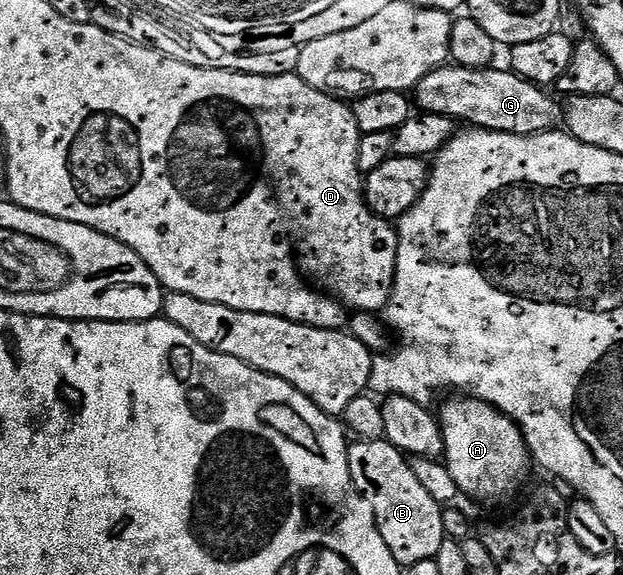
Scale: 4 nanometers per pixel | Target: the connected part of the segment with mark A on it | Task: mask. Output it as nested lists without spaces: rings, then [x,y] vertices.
[[[456,395],[453,401],[445,403],[438,409],[440,430],[444,436],[444,456],[450,475],[454,475],[454,483],[458,483],[461,494],[476,501],[500,501],[508,497],[524,481],[530,466],[528,444],[522,435],[520,426],[515,425],[504,413],[500,413],[490,403],[479,401],[477,397]]]

